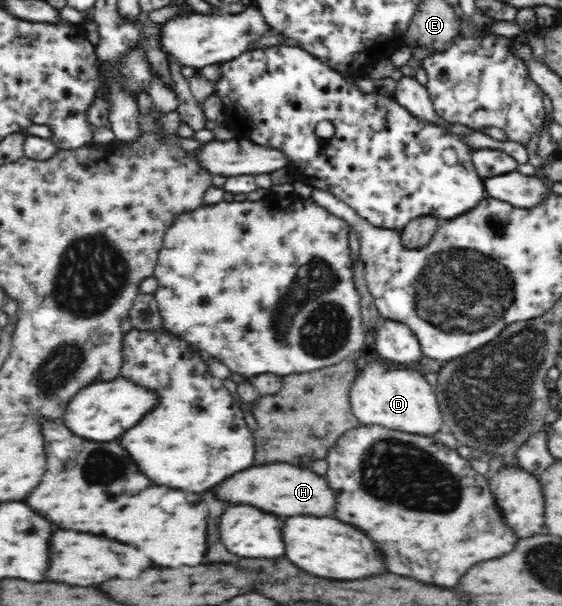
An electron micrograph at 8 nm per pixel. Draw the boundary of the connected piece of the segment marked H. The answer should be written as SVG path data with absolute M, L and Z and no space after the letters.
M287 463L266 465L266 467L250 467L218 487L218 495L232 503L248 503L268 513L294 517L294 513L314 513L314 517L334 517L330 513L330 505L334 505L334 493L326 489L323 475L309 471L308 468Z

